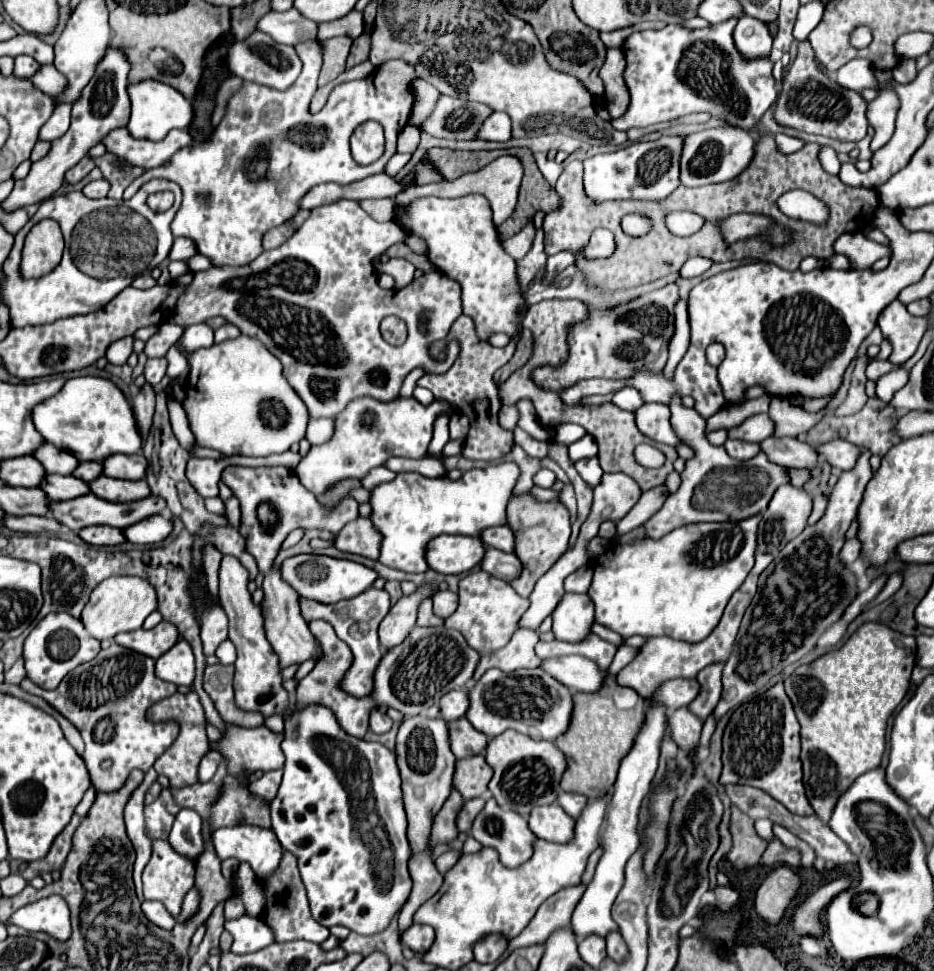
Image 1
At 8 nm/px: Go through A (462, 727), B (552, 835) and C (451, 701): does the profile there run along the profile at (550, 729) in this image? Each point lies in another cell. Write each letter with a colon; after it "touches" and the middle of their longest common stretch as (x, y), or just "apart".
A: touches (475, 728)
B: apart
C: touches (468, 702)

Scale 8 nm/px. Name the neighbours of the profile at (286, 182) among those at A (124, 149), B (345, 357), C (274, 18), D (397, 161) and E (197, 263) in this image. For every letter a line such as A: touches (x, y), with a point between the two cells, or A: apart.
A: touches (170, 157)
B: touches (238, 266)
C: touches (304, 41)
D: touches (387, 162)
E: touches (206, 257)

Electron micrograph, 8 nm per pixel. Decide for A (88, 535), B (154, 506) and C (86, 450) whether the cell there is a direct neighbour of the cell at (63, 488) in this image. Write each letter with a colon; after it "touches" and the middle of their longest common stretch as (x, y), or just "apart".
A: apart
B: touches (69, 498)
C: apart

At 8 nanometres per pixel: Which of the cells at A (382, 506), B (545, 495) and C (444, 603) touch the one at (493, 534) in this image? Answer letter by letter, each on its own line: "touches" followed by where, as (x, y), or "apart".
A: touches (490, 526)
B: apart
C: apart

